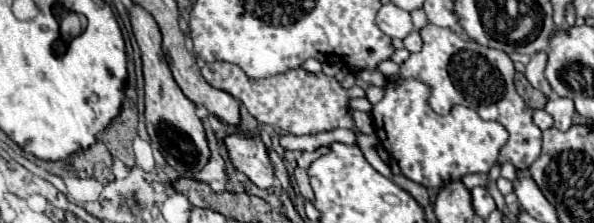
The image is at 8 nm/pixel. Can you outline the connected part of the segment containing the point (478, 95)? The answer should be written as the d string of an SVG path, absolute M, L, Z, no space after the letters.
M437 25L421 29L421 37L423 49L419 53L413 53L401 65L401 71L391 79L415 77L431 85L429 105L439 115L447 115L453 105L465 105L475 109L483 119L499 121L509 131L509 141L499 153L499 163L511 161L519 171L529 169L541 153L541 129L531 119L533 109L515 91L515 69L511 59L503 51L465 41L453 31L441 29Z

